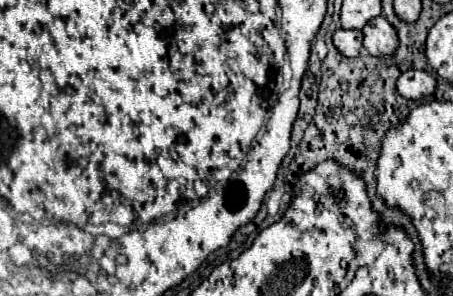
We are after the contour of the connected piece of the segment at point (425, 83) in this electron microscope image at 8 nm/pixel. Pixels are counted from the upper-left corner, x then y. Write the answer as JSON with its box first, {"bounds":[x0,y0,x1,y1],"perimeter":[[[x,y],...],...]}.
{"bounds":[396,69,436,99],"perimeter":[[[410,69],[398,77],[396,89],[406,99],[424,99],[424,97],[430,97],[434,93],[436,79],[432,75],[428,75],[426,71]]]}

